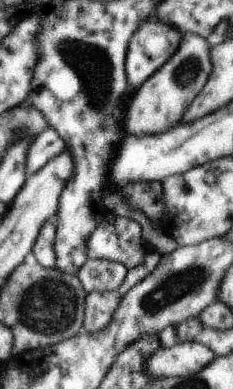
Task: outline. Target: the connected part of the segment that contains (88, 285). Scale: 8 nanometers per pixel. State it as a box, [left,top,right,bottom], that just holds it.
[78,258,129,294]

